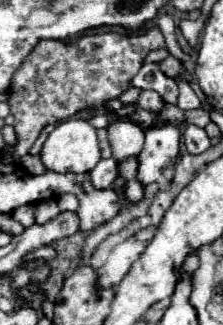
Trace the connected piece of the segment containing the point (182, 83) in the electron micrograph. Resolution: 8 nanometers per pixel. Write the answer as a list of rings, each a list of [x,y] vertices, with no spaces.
[[[182,77],[176,79],[178,81],[178,89],[180,89],[180,95],[178,95],[178,109],[182,111],[188,111],[188,109],[200,109],[200,99],[196,97],[196,93],[192,91],[190,83]]]

